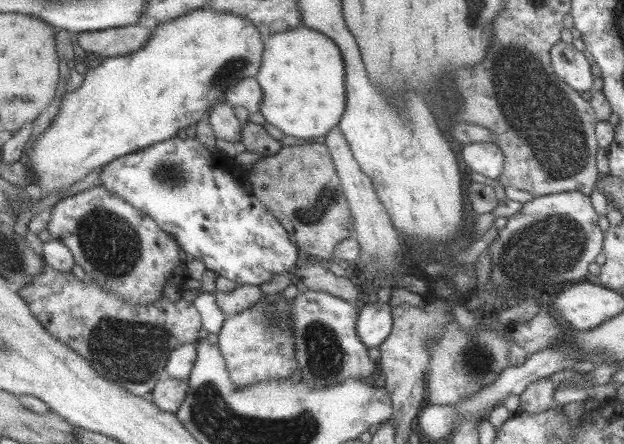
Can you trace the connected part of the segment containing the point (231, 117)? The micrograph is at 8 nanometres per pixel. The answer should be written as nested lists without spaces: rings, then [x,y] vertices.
[[[226,101],[215,102],[209,106],[207,115],[207,121],[210,123],[215,138],[234,142],[237,154],[245,152],[239,139],[241,124],[231,105]]]

